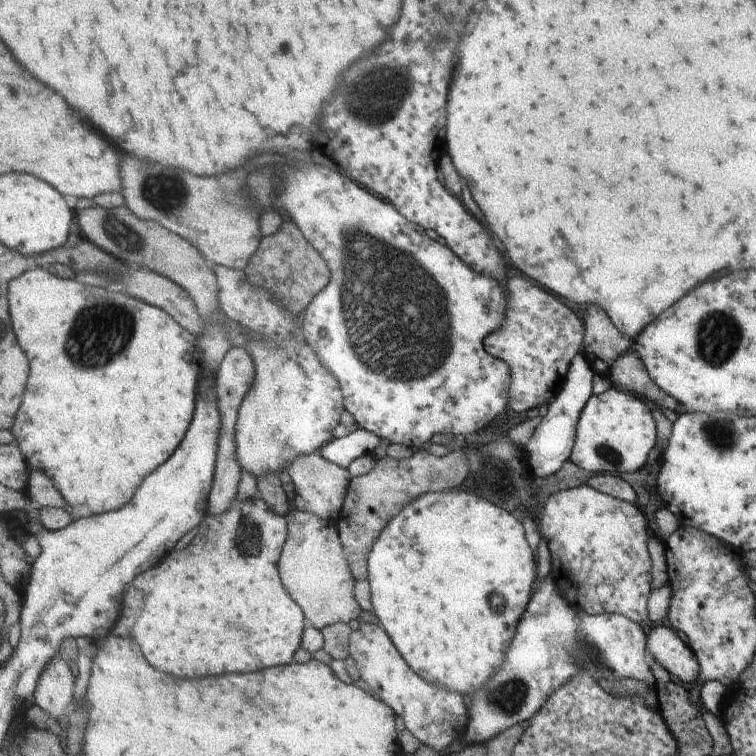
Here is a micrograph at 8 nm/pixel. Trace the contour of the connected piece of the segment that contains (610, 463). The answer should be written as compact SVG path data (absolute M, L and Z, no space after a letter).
M612 387L603 394L594 394L583 410L570 462L580 468L619 475L638 472L646 466L645 456L655 444L655 424L645 400L634 393Z

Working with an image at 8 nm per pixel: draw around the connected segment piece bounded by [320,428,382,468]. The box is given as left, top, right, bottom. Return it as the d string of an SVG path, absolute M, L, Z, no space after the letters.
M358 428L348 436L329 442L320 454L327 461L340 467L349 467L355 460L367 454L373 454L381 446L381 438Z

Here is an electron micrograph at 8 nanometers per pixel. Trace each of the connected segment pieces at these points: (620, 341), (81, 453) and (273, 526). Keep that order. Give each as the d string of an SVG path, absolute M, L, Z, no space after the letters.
M599 306L587 309L585 318L585 351L586 357L592 355L607 365L614 366L615 360L633 350L634 340L622 334L607 312Z
M33 266L21 276L15 278L9 286L9 309L12 324L18 342L29 358L28 389L25 392L25 402L21 404L16 421L11 430L15 443L24 452L31 468L43 472L62 495L64 501L72 508L87 505L92 515L101 515L120 510L130 504L140 489L141 484L154 474L173 454L180 449L188 429L196 414L196 401L203 373L203 355L198 349L199 338L191 331L180 326L167 311L152 306L131 295L114 289L87 287L70 279L58 278L44 267Z
M257 495L246 501L234 501L226 514L217 517L207 514L204 522L197 530L198 534L187 548L179 551L173 550L159 565L156 565L153 570L150 569L141 574L129 587L135 594L137 592L143 594L143 590L145 590L145 606L143 606L139 620L135 620L137 624L133 628L133 635L131 636L133 640L145 650L145 656L149 658L149 662L153 662L153 666L157 666L157 670L165 670L165 674L173 674L177 678L201 678L201 676L209 676L209 674L221 676L227 672L257 672L257 670L263 670L269 666L273 668L273 666L294 664L293 656L299 650L299 646L302 646L302 638L308 621L302 608L287 592L280 576L280 558L283 554L283 545L288 539L286 518L271 511L268 505Z

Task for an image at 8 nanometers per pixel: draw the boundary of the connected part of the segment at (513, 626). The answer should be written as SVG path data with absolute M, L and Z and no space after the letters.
M460 489L451 491L430 493L416 499L410 506L407 506L380 535L372 554L368 559L369 582L372 587L372 602L374 612L378 617L381 626L389 634L393 643L400 651L409 666L413 668L425 680L433 684L444 684L449 690L457 690L461 695L471 695L483 682L487 682L497 668L503 666L505 656L509 653L513 640L516 638L517 630L521 620L524 618L528 605L532 601L531 592L533 584L537 580L537 556L529 545L526 531L513 514L507 510L479 498L477 494L463 492Z

